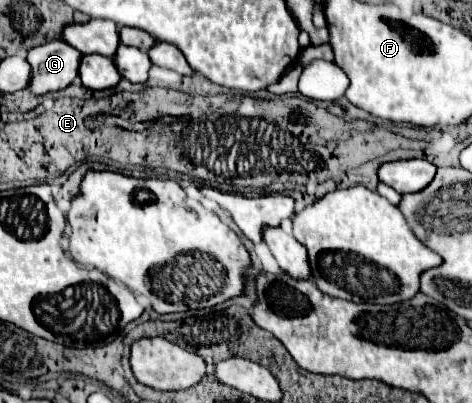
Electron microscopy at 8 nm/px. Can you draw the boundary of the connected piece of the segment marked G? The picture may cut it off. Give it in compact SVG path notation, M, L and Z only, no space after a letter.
M60 38L52 44L48 42L32 48L26 58L32 64L32 80L28 88L34 94L46 94L62 90L74 82L82 54Z

